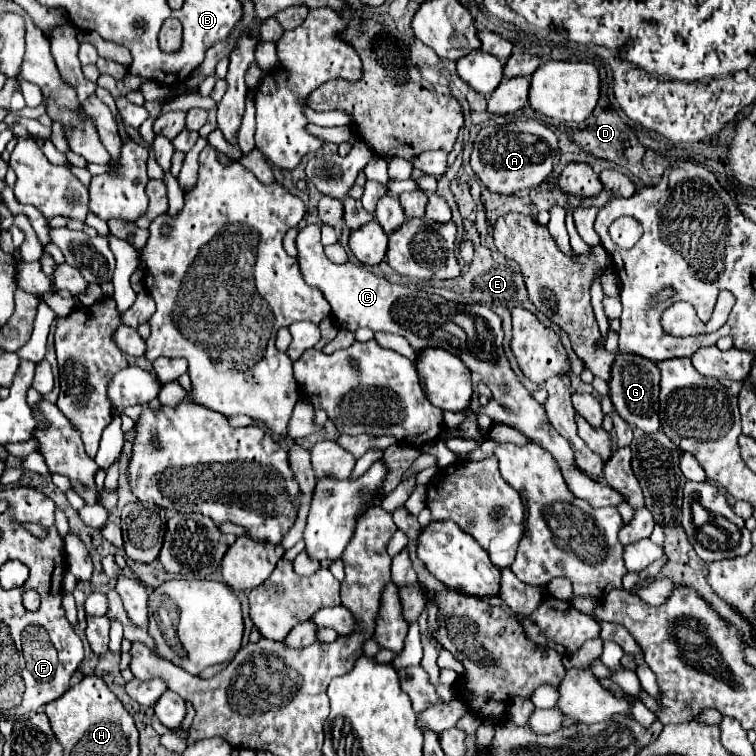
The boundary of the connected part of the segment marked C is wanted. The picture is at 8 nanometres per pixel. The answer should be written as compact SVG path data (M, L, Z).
M307 224L299 230L296 237L296 261L300 265L302 277L308 285L318 287L326 301L332 307L332 317L344 331L356 331L360 327L368 327L372 331L384 331L392 335L402 335L410 341L410 345L416 351L424 351L428 347L440 347L446 349L454 355L458 355L466 367L480 375L482 381L490 387L492 391L492 401L480 411L490 415L494 421L506 423L524 435L532 437L536 443L540 443L546 451L552 453L552 457L558 461L560 469L564 471L564 479L574 491L574 495L586 499L592 507L618 507L620 503L626 501L622 493L612 489L610 485L604 483L594 483L594 479L586 479L584 473L574 463L574 453L570 451L570 445L566 439L550 427L546 419L546 411L540 403L534 401L530 391L522 385L518 375L512 371L506 355L504 355L504 331L502 331L502 319L486 305L466 305L466 303L456 303L448 301L440 295L428 293L418 287L408 287L408 285L392 285L386 279L376 277L374 273L366 271L366 267L354 265L354 263L342 263L336 265L332 263L322 249L321 226L319 224Z

